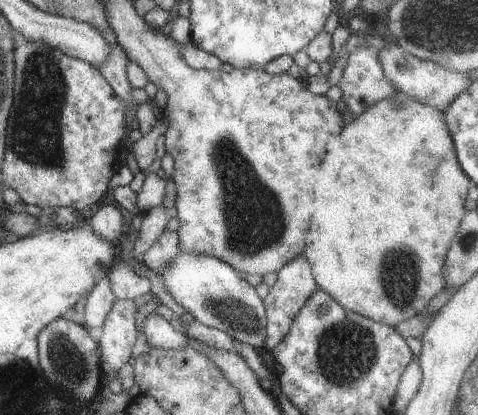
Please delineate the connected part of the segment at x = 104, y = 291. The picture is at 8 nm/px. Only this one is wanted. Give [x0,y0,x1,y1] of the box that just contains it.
[80,277,116,329]

